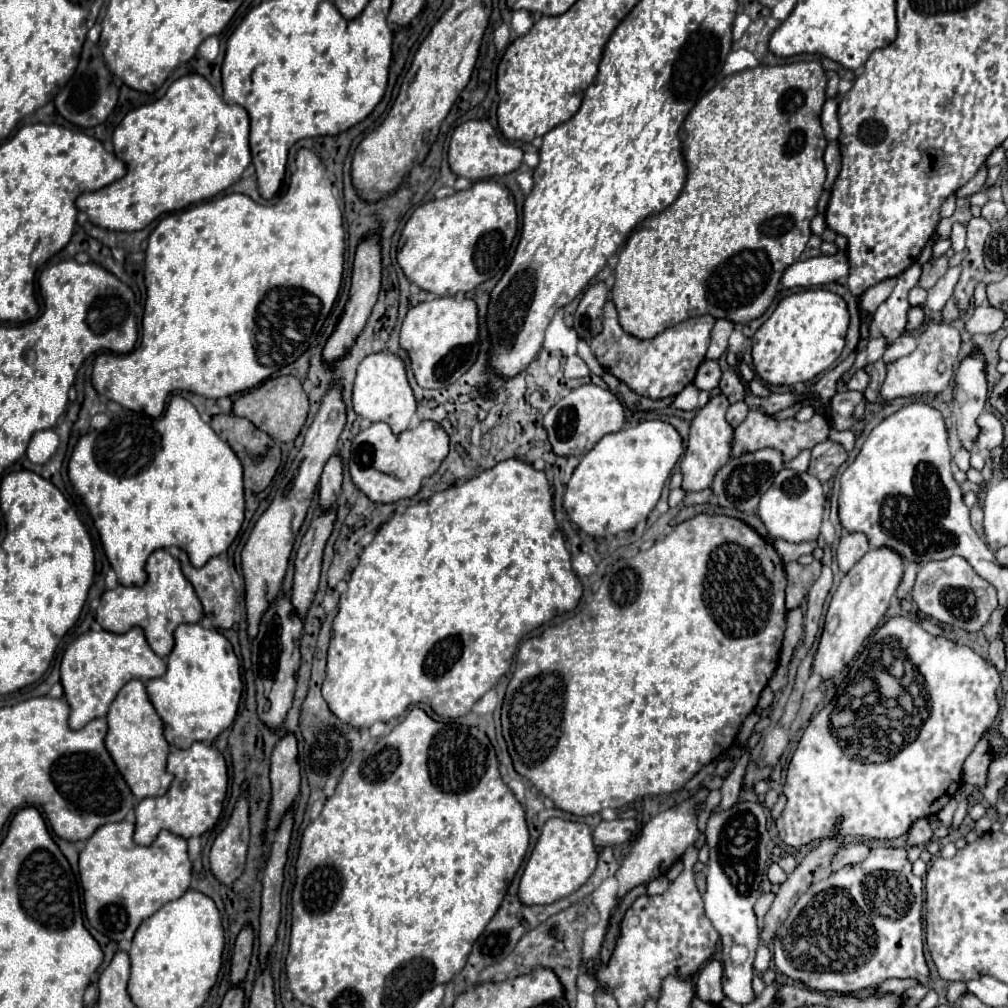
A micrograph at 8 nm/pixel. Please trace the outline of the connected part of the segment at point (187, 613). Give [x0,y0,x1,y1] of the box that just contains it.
[95,550,203,658]

